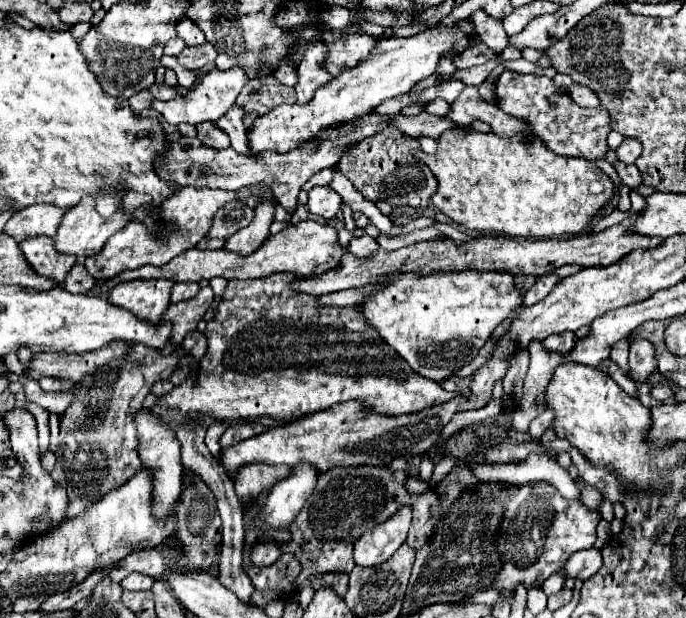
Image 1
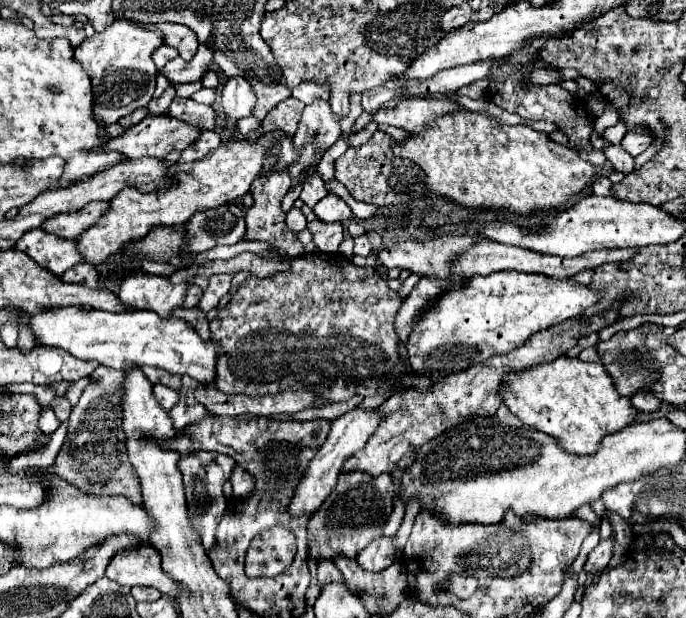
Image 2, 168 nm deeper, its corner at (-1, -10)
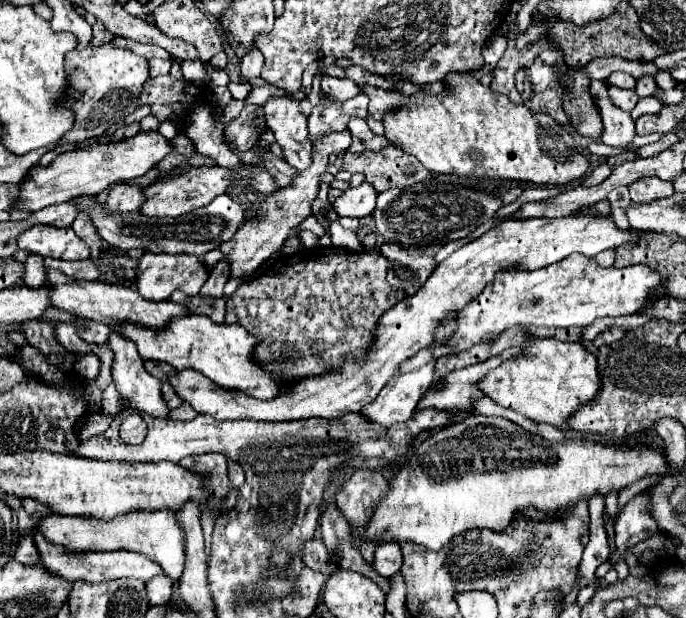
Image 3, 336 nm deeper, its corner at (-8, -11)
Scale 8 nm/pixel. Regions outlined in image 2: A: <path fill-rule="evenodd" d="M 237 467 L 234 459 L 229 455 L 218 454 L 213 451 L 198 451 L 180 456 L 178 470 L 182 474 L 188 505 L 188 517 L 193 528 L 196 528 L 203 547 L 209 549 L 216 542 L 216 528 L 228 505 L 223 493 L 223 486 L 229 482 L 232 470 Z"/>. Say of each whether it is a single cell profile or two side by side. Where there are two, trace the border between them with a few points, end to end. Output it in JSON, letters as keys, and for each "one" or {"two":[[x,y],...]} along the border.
{"A":"one"}

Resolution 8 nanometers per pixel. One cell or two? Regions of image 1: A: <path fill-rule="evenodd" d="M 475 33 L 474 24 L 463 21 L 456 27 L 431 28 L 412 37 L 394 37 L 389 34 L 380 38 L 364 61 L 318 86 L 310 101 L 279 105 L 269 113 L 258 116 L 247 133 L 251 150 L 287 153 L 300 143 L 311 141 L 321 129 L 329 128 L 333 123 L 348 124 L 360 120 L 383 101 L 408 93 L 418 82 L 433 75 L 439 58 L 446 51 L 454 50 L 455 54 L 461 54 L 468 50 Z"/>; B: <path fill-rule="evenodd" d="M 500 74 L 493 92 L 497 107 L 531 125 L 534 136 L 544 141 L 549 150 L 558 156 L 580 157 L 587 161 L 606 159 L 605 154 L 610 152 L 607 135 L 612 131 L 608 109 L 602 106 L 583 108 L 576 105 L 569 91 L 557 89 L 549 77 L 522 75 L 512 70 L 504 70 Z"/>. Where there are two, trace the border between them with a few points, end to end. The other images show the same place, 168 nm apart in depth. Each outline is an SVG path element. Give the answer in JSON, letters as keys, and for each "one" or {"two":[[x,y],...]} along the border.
{"A":"one","B":"one"}

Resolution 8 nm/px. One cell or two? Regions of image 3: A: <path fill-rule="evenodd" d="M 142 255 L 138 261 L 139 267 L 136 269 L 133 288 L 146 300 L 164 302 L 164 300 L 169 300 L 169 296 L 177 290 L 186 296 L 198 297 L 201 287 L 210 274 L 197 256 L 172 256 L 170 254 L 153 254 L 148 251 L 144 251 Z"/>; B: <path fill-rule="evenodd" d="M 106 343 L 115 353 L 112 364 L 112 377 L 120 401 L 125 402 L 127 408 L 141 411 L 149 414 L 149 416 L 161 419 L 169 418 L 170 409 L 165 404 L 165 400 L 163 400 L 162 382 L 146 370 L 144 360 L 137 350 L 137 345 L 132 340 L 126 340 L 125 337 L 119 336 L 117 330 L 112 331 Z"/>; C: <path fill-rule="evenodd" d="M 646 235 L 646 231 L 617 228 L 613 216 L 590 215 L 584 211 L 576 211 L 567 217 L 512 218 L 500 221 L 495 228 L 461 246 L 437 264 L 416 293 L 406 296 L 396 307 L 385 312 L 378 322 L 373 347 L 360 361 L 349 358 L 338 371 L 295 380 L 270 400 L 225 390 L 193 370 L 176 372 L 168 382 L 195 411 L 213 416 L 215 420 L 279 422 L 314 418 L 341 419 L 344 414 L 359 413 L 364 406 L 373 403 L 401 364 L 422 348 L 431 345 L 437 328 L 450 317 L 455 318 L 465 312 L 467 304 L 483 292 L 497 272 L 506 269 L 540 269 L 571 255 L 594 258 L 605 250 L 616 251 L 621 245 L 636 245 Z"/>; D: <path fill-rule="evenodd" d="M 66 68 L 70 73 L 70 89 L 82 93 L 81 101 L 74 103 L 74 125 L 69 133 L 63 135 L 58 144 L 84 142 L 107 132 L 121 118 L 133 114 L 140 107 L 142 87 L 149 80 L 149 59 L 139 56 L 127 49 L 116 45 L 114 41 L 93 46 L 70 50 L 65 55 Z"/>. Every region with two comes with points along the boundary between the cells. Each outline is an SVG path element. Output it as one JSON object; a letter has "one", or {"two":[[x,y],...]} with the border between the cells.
{"A":"one","B":"one","C":"one","D":"one"}

